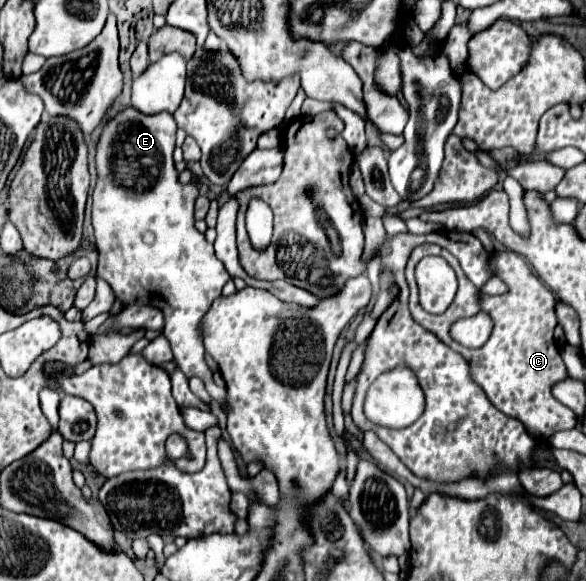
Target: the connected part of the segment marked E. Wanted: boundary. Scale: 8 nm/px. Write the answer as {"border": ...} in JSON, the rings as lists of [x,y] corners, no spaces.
{"border":[[[124,107],[114,119],[106,121],[96,145],[98,181],[92,195],[92,225],[96,247],[100,251],[96,277],[104,279],[112,287],[122,307],[146,303],[164,313],[164,337],[170,341],[178,367],[188,378],[200,377],[208,395],[224,409],[226,389],[212,381],[212,373],[204,361],[204,345],[198,333],[198,323],[202,313],[206,313],[210,303],[222,293],[222,287],[230,275],[222,261],[216,259],[214,247],[206,241],[204,233],[194,227],[194,201],[198,197],[198,187],[192,183],[178,183],[178,171],[172,161],[174,139],[176,121],[166,111],[144,115],[134,107]]]}

